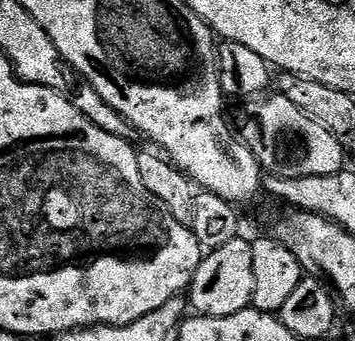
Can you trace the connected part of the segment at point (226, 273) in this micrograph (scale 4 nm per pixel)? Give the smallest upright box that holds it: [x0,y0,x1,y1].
[187,236,255,318]

